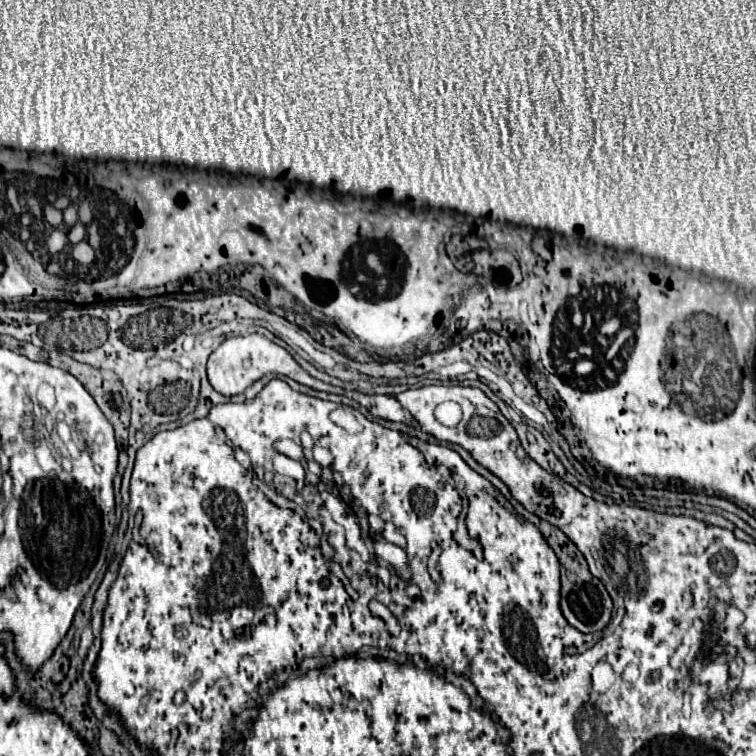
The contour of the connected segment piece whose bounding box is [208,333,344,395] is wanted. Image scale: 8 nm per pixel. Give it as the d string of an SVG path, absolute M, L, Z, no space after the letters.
M252 333L252 335L244 335L244 337L230 337L226 339L208 359L208 379L210 385L218 391L218 393L244 393L246 387L250 387L254 381L258 381L260 377L268 375L268 373L276 373L276 375L286 375L302 385L308 385L316 391L326 391L326 393L336 393L336 395L344 395L342 387L334 387L328 385L320 379L314 379L312 375L308 375L296 361L294 357L280 345L276 345L274 341L266 339L264 335Z

